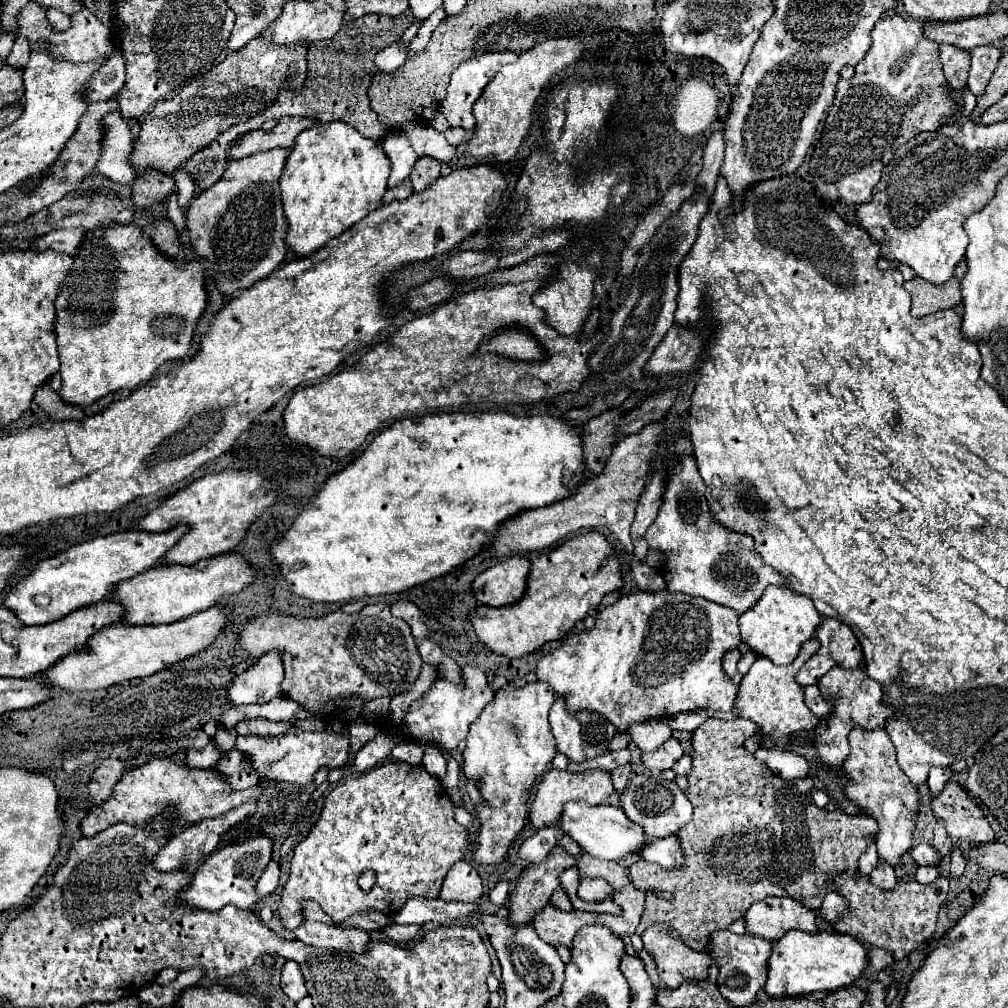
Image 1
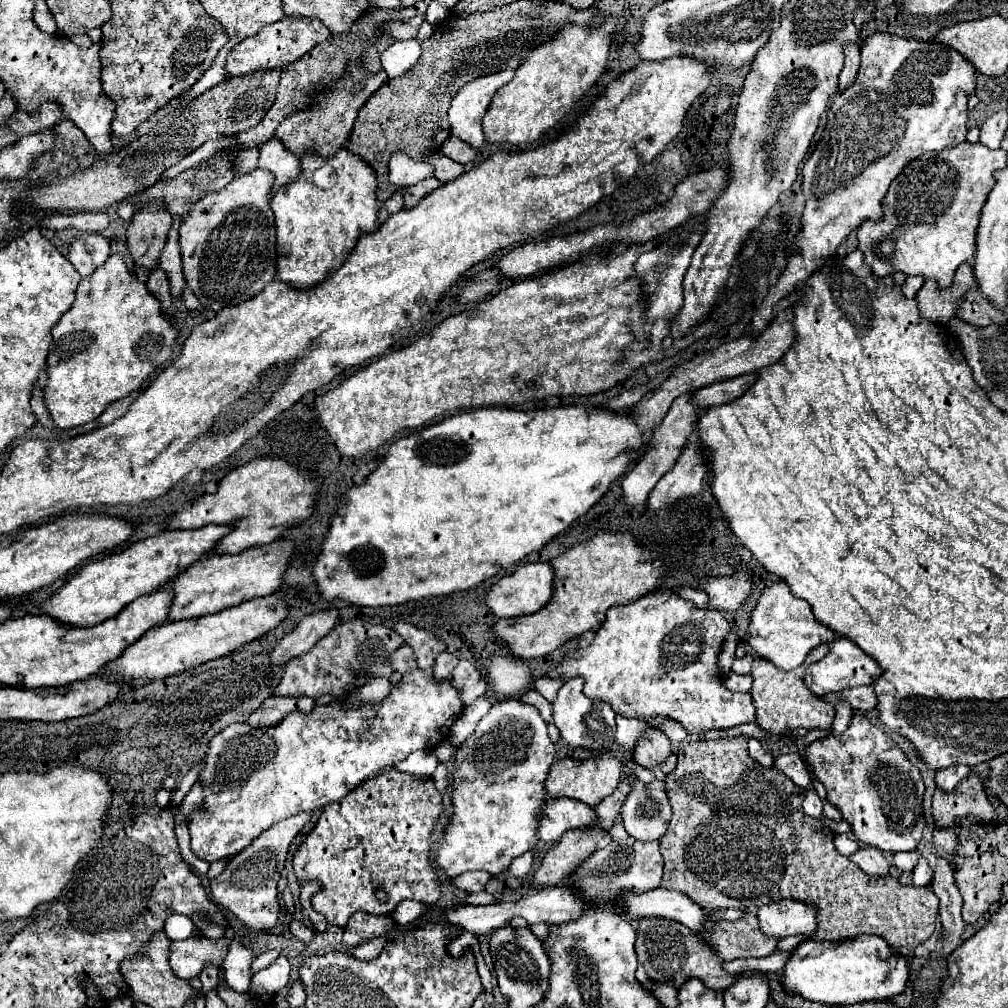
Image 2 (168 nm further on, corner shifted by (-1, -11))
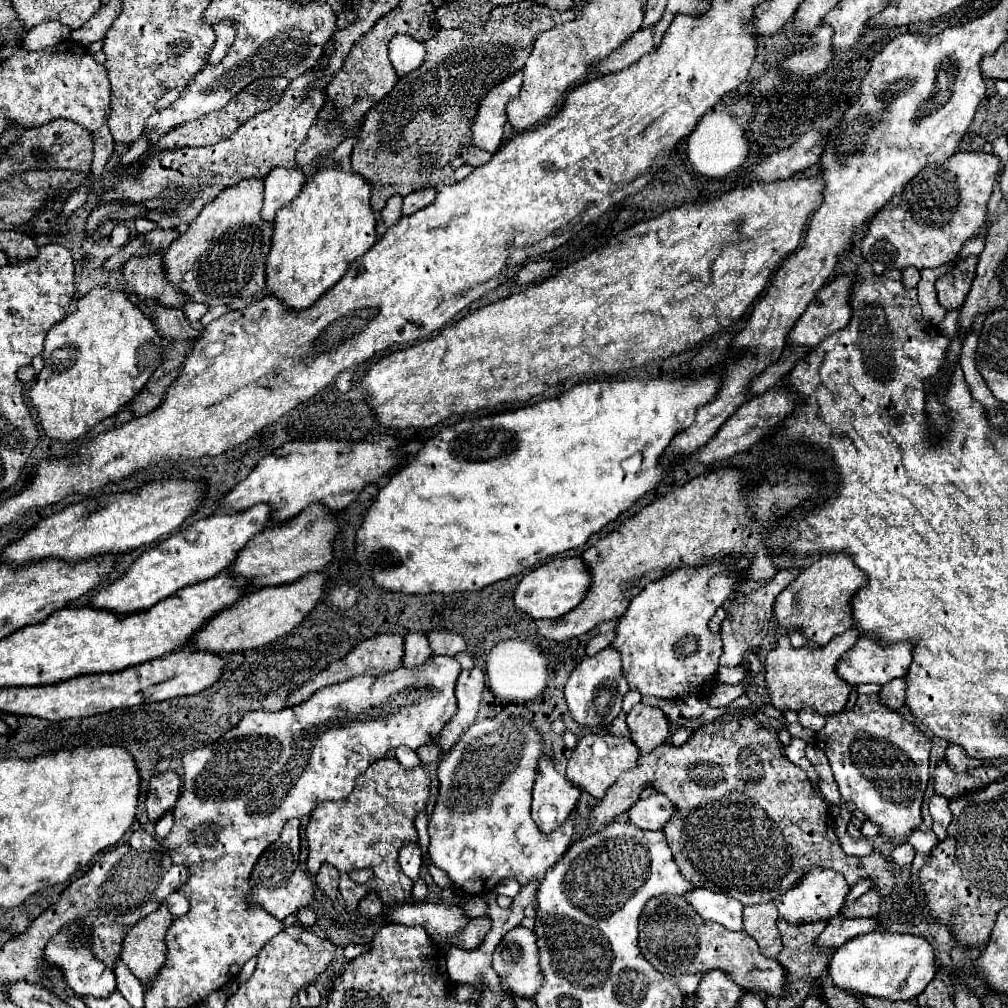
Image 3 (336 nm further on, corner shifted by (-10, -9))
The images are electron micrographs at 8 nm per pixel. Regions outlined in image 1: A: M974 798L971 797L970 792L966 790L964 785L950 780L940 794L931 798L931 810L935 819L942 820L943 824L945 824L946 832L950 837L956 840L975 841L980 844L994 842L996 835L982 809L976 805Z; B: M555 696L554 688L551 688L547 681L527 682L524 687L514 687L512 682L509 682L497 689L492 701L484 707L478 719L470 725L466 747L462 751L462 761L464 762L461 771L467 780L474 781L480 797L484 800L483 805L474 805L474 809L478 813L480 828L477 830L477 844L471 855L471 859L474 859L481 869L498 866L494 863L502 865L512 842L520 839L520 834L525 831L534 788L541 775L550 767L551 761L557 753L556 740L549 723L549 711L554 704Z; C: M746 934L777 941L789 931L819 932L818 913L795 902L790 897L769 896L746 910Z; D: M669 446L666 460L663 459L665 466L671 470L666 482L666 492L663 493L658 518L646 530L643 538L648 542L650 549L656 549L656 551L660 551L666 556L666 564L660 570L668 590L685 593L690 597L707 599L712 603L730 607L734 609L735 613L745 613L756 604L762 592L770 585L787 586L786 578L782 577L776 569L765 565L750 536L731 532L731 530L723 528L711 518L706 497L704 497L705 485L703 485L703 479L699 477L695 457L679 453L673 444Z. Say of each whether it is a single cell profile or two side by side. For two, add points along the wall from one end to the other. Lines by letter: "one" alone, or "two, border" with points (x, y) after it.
A: one
B: one
C: one
D: one

